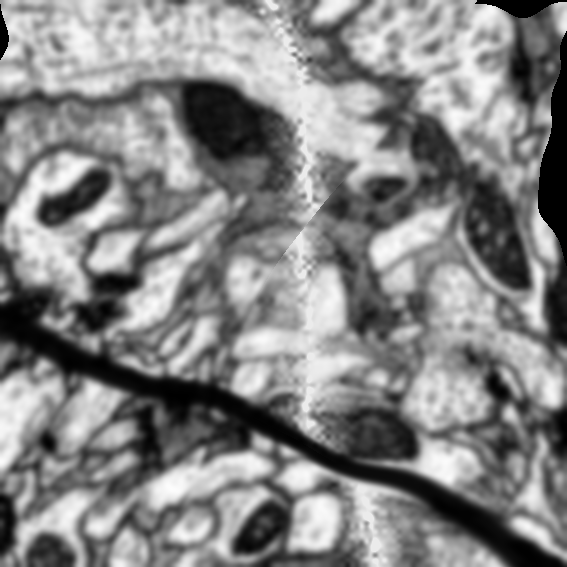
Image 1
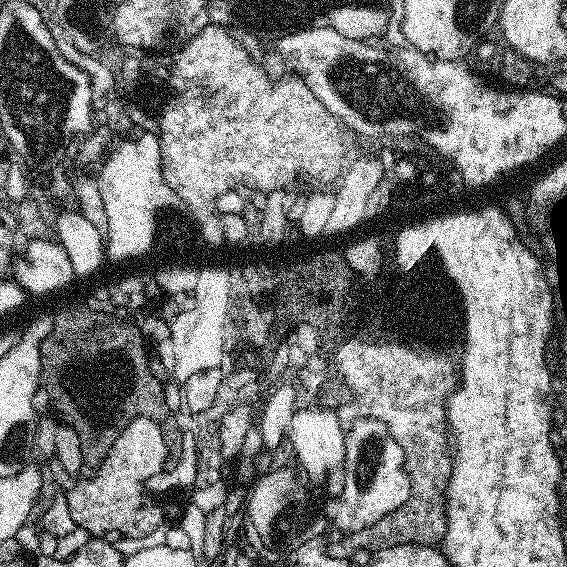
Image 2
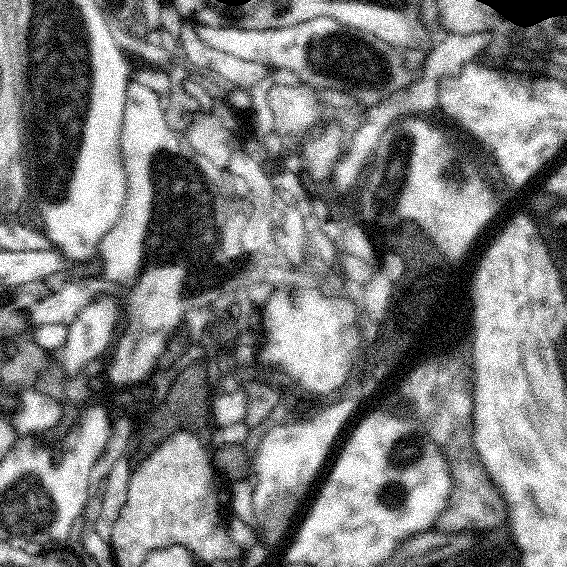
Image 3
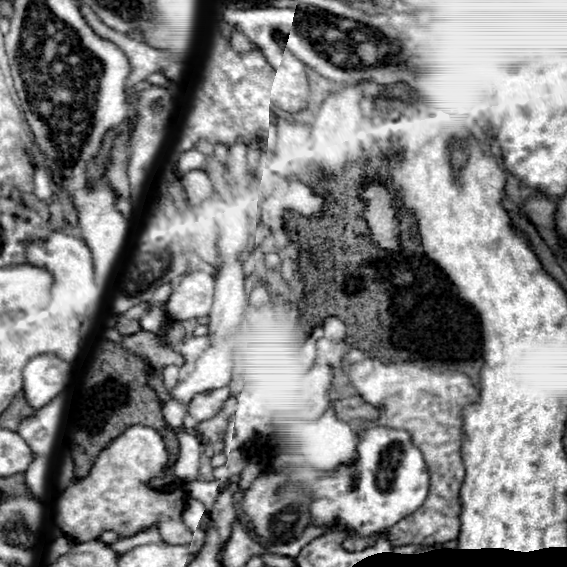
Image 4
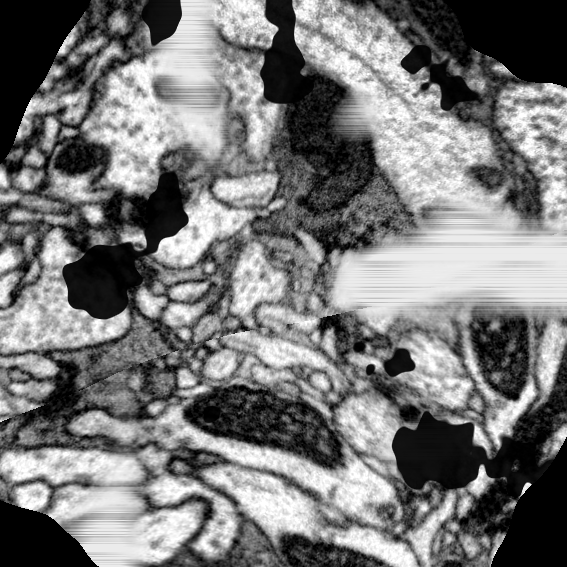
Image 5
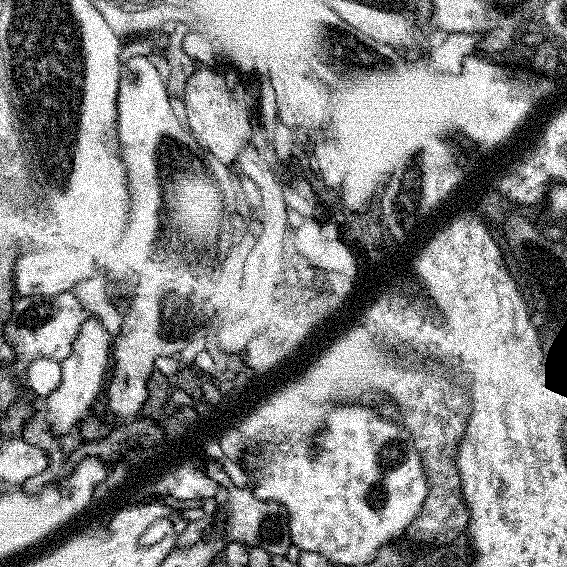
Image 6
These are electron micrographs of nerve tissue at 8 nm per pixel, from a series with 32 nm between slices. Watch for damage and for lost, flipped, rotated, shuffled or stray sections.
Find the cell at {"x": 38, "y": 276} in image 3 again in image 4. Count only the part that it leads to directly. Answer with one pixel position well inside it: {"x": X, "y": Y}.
{"x": 24, "y": 288}

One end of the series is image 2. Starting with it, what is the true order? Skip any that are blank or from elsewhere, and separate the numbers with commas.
2, 4, 1, 5, 6, 3

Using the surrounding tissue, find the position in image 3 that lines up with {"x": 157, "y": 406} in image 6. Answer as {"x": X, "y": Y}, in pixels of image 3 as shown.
{"x": 170, "y": 358}

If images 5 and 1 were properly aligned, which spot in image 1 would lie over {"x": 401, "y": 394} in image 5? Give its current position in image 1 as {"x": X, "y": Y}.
{"x": 450, "y": 344}

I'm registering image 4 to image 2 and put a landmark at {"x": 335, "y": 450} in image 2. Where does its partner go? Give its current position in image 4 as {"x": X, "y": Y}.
{"x": 351, "y": 456}

